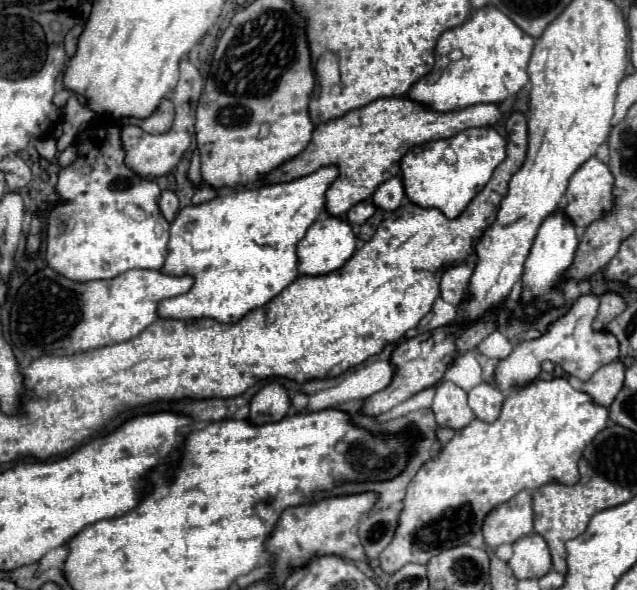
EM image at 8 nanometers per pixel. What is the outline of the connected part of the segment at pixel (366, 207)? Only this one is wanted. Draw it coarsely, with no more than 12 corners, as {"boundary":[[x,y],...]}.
{"boundary":[[362,201],[346,213],[348,223],[362,225],[376,207]]}

